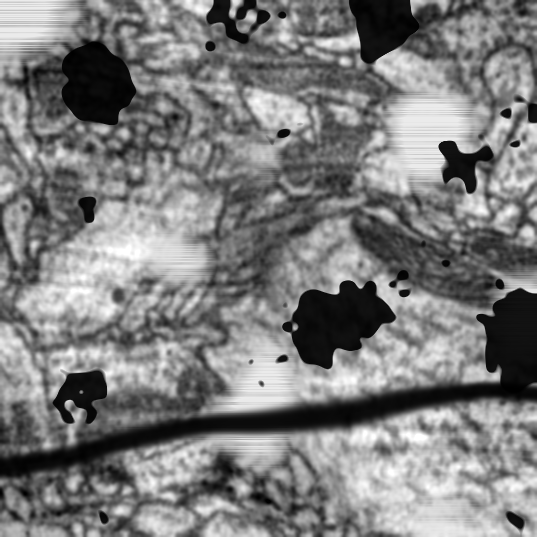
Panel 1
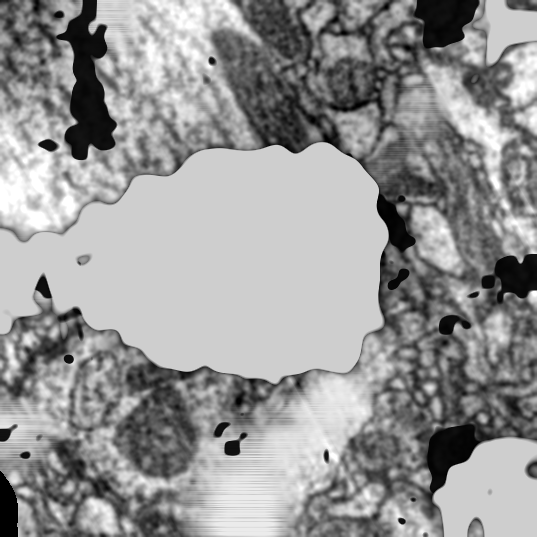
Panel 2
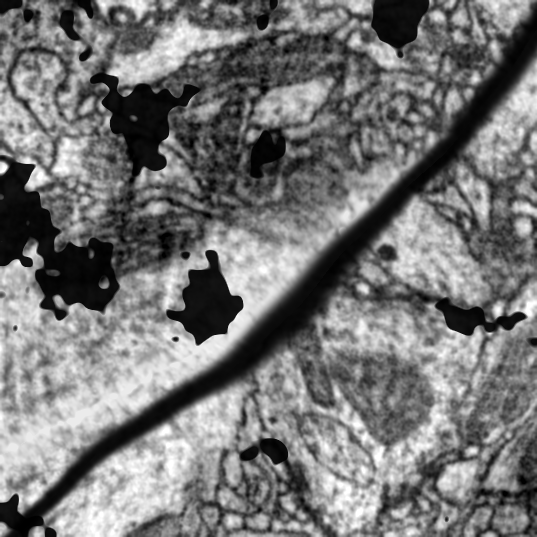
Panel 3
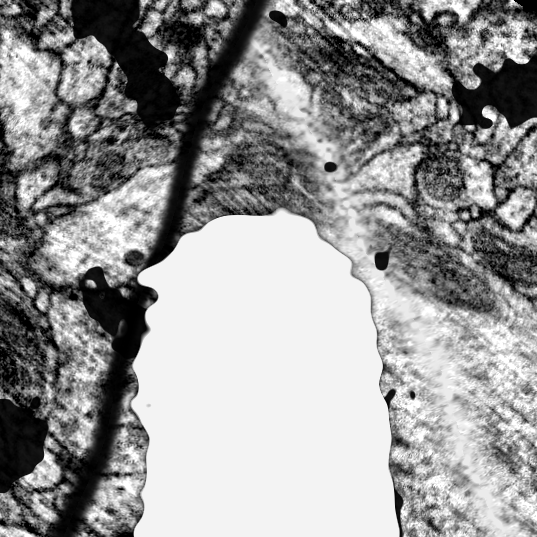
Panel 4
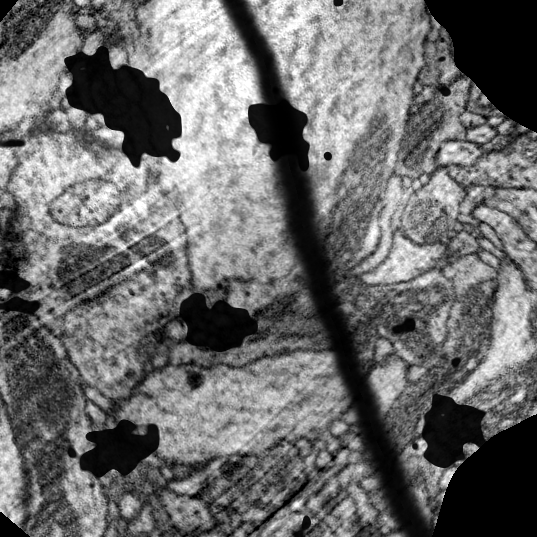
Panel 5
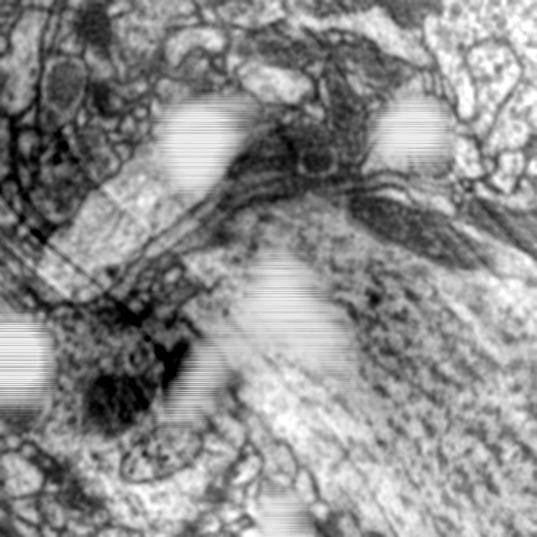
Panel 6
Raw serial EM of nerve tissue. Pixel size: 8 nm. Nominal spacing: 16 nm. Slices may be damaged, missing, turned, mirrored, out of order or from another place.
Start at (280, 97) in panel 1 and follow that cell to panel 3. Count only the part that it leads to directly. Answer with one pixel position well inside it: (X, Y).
(285, 105)

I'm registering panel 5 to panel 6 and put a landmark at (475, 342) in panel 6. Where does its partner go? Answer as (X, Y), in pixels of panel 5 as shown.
(310, 84)

